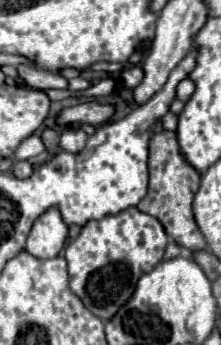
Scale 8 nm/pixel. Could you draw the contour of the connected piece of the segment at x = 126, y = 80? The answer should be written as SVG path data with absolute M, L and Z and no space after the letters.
M127 66L121 72L121 84L125 88L135 88L143 80L143 70L139 66Z

